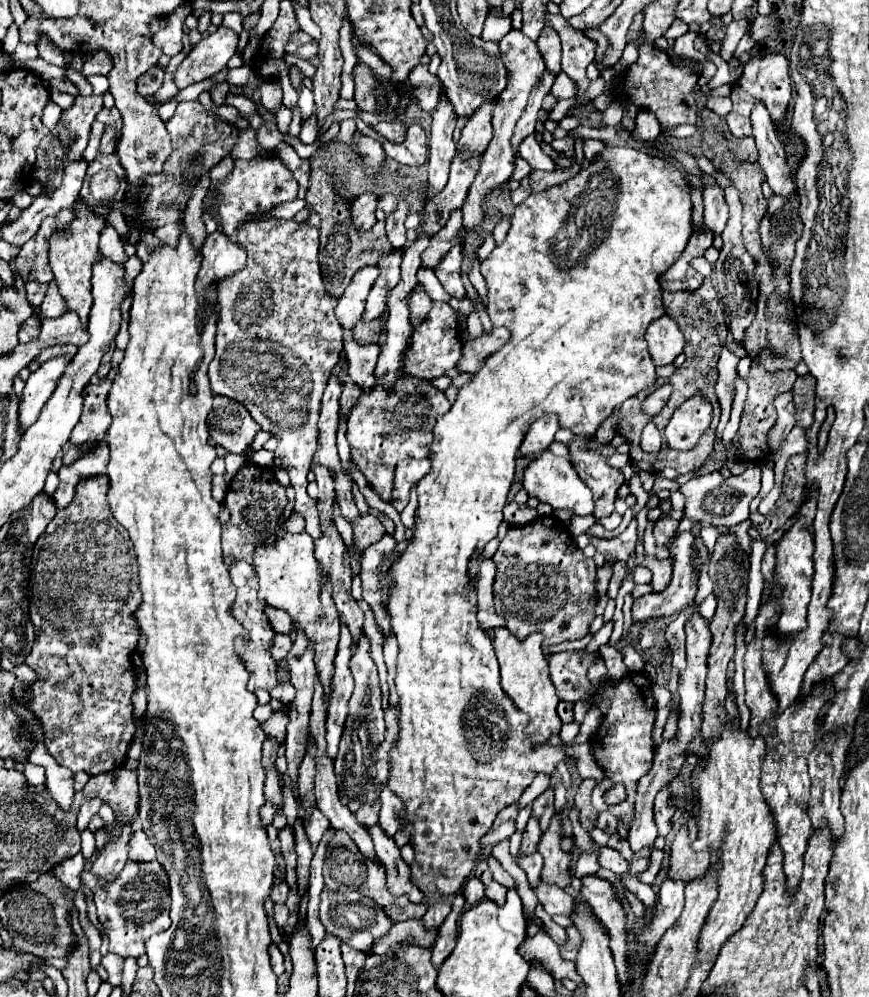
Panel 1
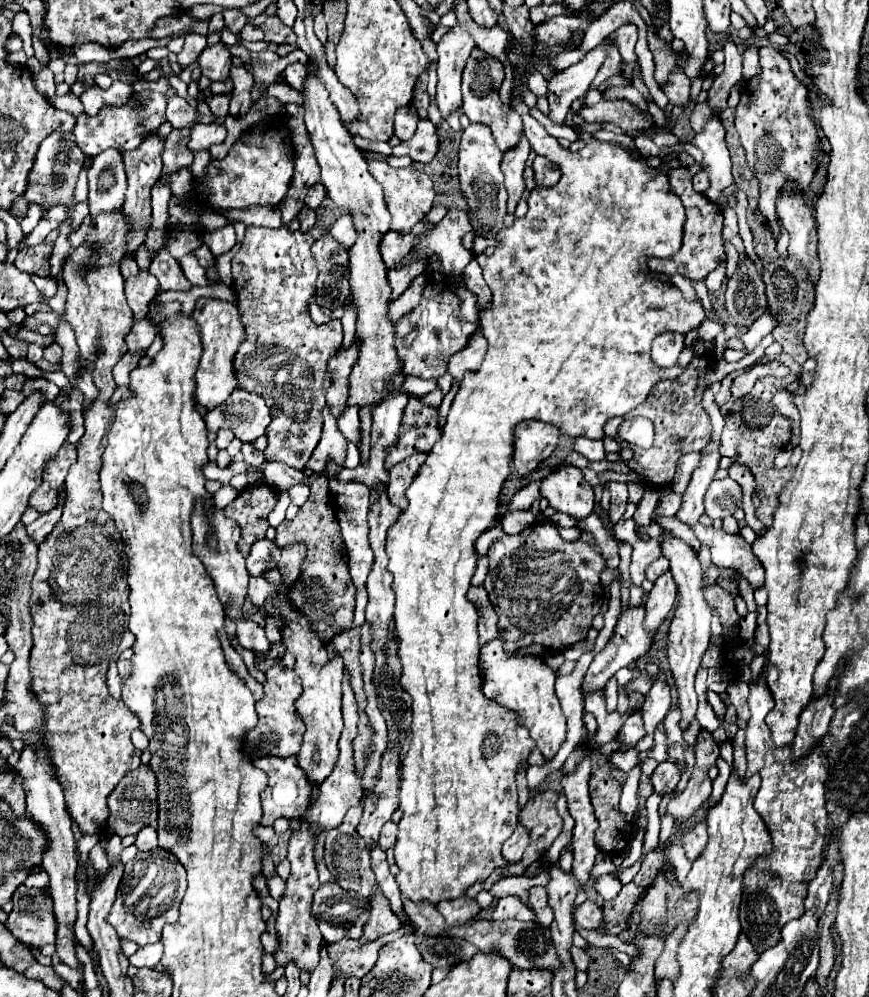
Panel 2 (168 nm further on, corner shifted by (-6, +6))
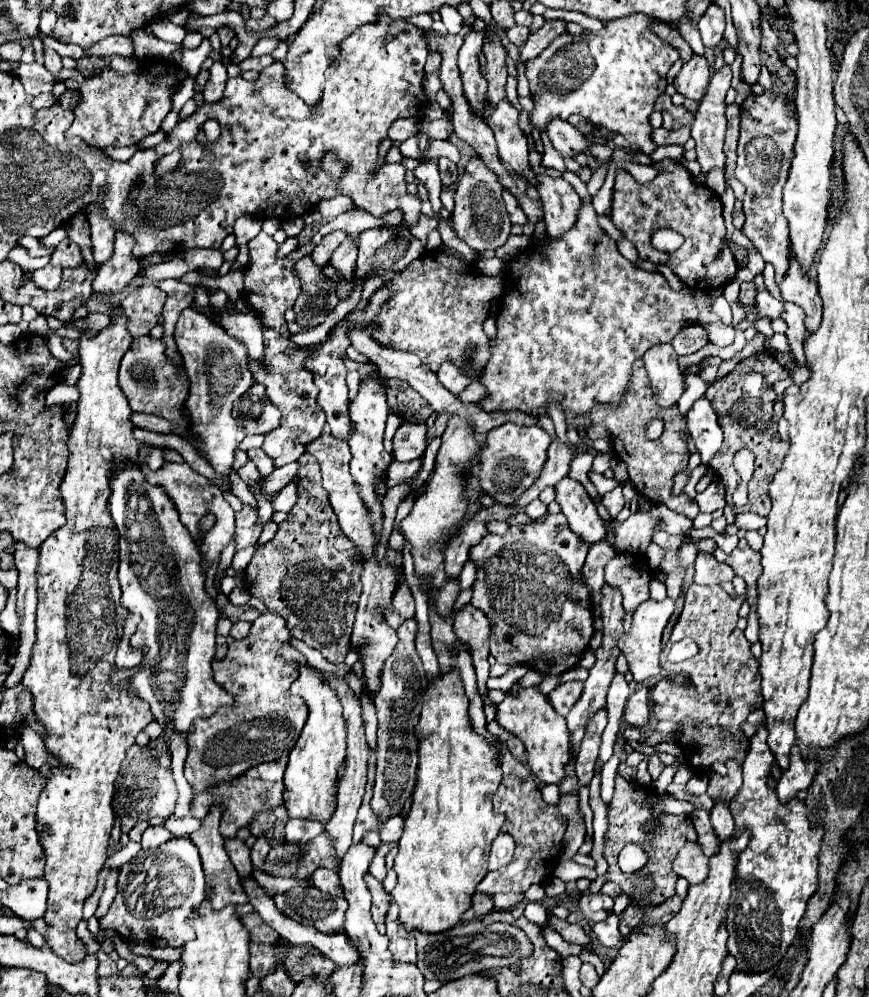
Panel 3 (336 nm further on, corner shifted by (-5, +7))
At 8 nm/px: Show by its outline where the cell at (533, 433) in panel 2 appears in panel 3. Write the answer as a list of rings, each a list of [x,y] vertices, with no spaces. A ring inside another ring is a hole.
[[[503,424],[499,428],[493,428],[487,434],[485,446],[481,448],[479,454],[479,486],[485,494],[489,494],[495,504],[505,504],[507,508],[511,508],[513,502],[517,502],[517,498],[521,498],[521,494],[525,490],[529,490],[535,480],[539,478],[543,464],[547,460],[547,448],[551,444],[551,436],[539,428],[539,426],[531,426],[531,428],[523,428],[517,424]],[[507,460],[519,460],[523,464],[523,470],[519,476],[515,476],[511,472],[511,468],[505,466]],[[515,480],[519,480],[517,484],[513,484]]]

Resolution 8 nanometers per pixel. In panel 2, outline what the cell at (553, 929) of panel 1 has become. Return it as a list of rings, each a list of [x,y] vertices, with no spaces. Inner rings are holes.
[[[572,945],[572,949],[570,949],[570,953],[572,953],[572,961],[574,961],[574,965],[576,965],[576,969],[580,969],[580,971],[586,971],[586,967],[588,967],[588,955],[586,955],[586,951],[584,949],[580,949],[580,947],[576,947],[576,945]]]

